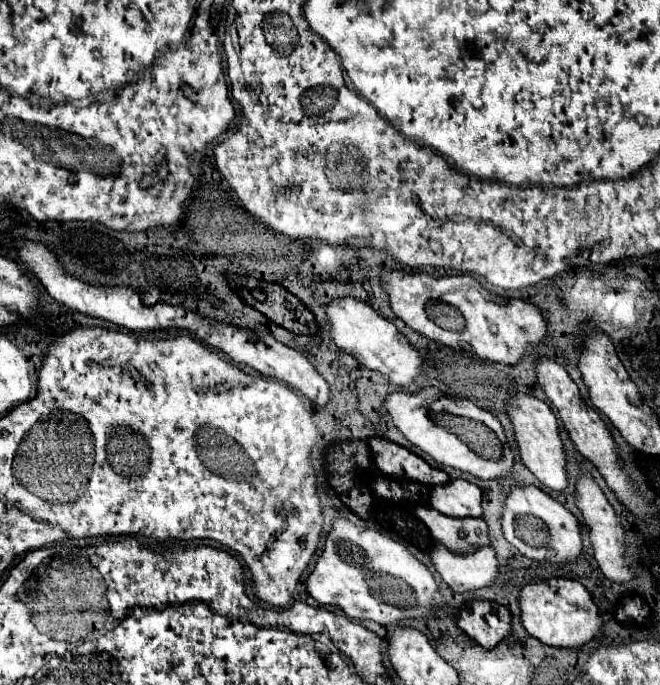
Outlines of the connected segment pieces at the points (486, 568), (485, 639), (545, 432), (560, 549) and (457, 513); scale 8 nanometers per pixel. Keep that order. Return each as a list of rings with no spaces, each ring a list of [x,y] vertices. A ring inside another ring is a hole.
[[[436,545],[430,559],[454,593],[474,593],[490,587],[498,579],[500,571],[500,563],[492,547],[476,549],[468,555],[452,555],[446,547]]]
[[[490,601],[466,603],[458,613],[456,623],[486,649],[494,649],[512,635],[512,613]]]
[[[516,395],[510,401],[508,407],[510,421],[514,425],[514,433],[520,445],[520,459],[522,463],[540,479],[542,485],[546,485],[550,491],[564,493],[568,487],[568,473],[566,473],[566,451],[558,429],[558,419],[552,413],[552,409],[530,395]]]
[[[512,487],[502,513],[502,533],[522,555],[548,565],[574,563],[584,549],[580,521],[538,487]]]
[[[462,479],[432,489],[430,505],[448,517],[482,517],[482,491]]]

